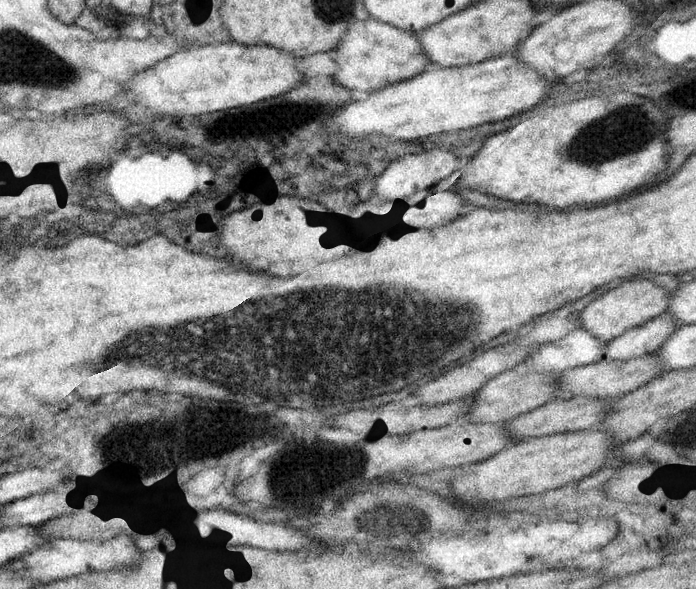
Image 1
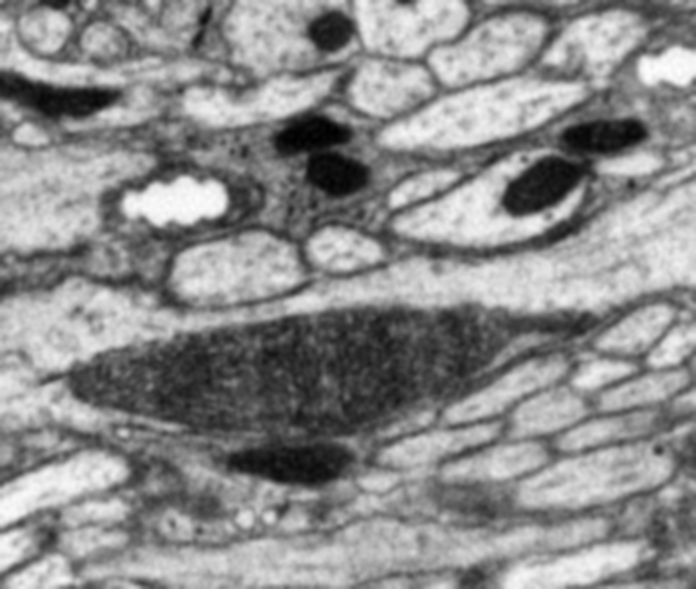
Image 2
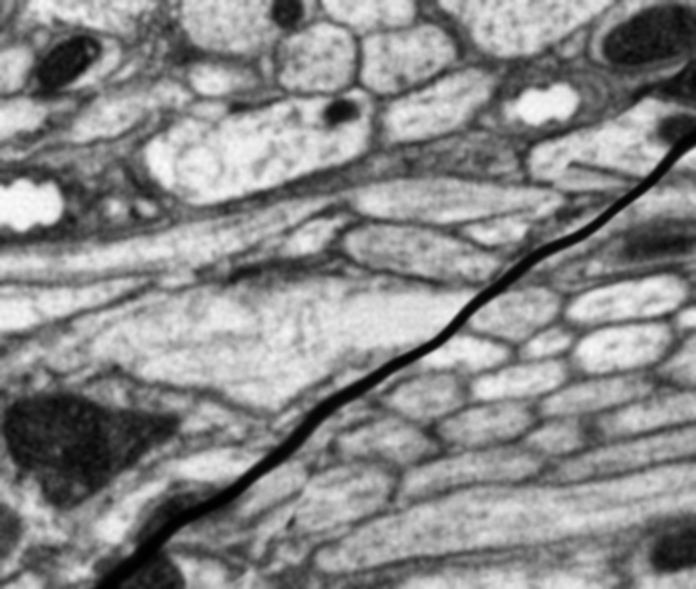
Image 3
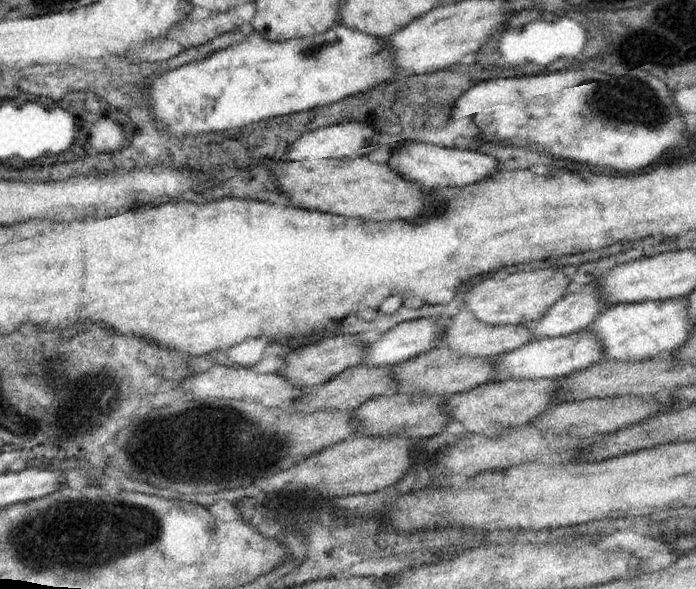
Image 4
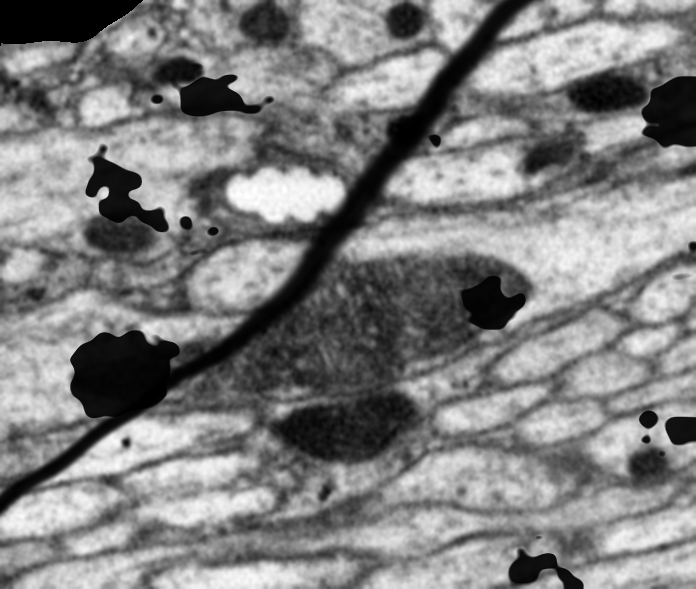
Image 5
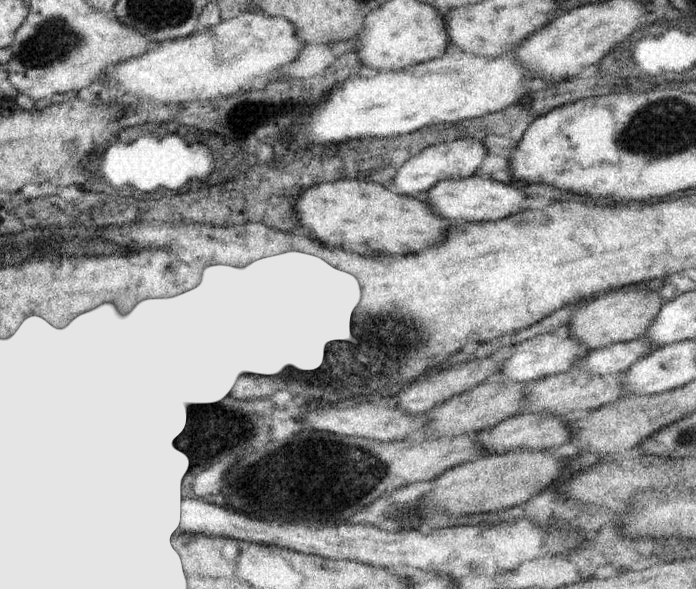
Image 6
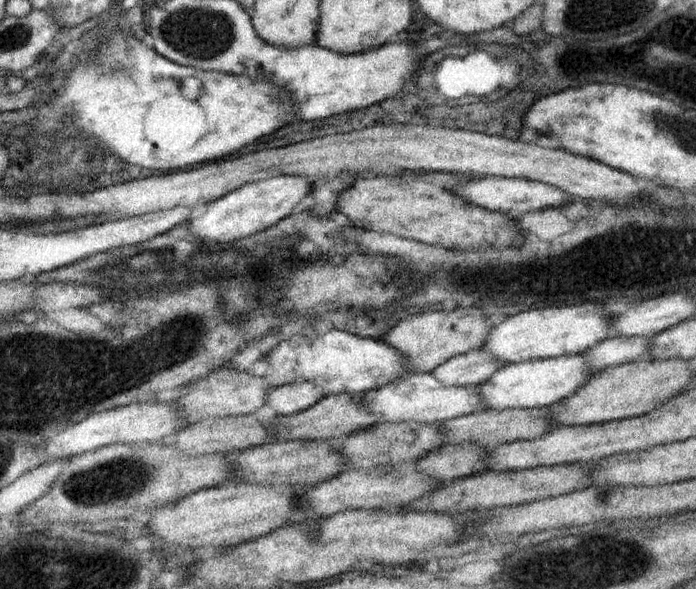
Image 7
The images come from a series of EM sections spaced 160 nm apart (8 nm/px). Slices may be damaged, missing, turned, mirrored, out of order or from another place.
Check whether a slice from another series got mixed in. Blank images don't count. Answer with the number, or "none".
none

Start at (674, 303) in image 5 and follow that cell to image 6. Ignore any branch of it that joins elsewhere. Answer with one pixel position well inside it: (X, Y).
(623, 316)

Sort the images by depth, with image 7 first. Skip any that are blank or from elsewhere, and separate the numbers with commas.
7, 3, 4, 6, 1, 2, 5

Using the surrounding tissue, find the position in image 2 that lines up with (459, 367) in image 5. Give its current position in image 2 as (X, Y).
(462, 397)

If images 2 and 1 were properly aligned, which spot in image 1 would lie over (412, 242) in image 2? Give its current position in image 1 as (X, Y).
(457, 203)

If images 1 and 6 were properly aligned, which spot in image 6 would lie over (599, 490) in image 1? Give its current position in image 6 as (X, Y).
(619, 492)

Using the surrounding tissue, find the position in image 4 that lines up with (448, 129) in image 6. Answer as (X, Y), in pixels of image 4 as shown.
(364, 104)

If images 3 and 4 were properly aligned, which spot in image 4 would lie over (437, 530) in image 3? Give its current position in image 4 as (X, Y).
(397, 519)

